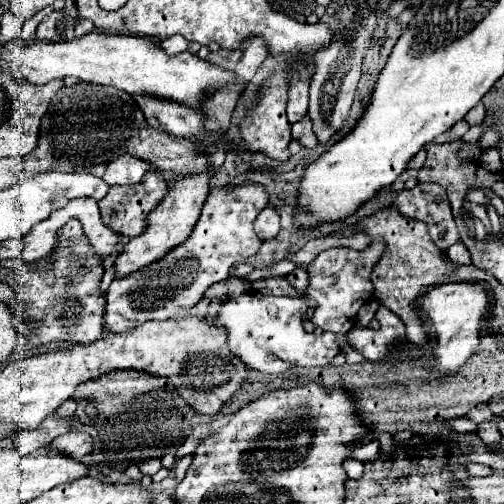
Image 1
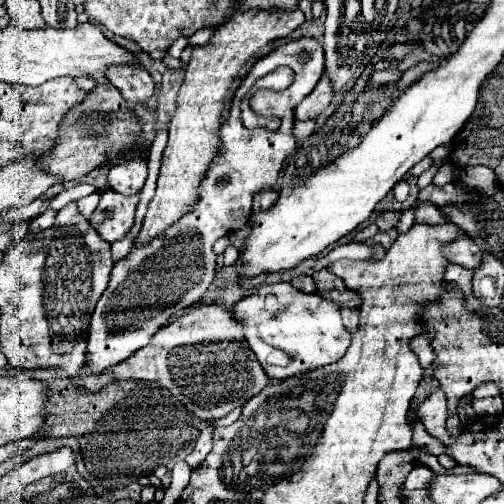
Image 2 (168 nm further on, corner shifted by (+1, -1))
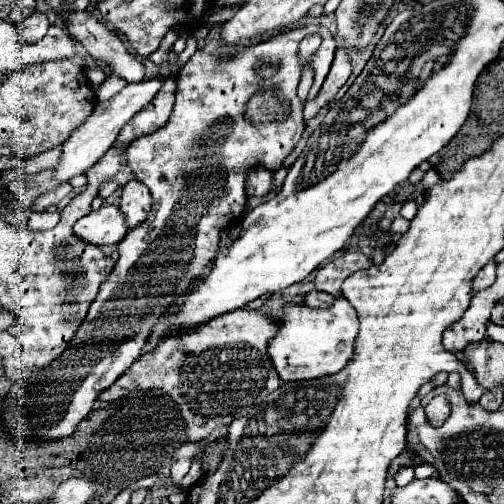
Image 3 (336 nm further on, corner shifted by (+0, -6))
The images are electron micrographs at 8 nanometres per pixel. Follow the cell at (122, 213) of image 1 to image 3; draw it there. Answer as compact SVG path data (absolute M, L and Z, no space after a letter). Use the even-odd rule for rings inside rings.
M113 204L101 206L99 210L89 212L87 216L75 222L75 234L81 240L97 246L119 244L125 238L127 230L129 228L125 224L123 212Z

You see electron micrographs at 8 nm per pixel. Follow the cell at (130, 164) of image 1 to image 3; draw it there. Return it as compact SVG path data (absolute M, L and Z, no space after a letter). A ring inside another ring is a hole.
M129 180L121 190L119 208L123 210L129 228L139 226L147 218L147 212L151 208L151 194L147 186L143 186L139 180Z

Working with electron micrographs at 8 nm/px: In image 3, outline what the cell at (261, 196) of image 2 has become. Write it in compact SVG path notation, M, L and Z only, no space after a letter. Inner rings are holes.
M255 168L247 176L245 190L253 198L267 198L267 194L271 190L271 184L273 184L273 174L269 170L265 170L265 168Z

